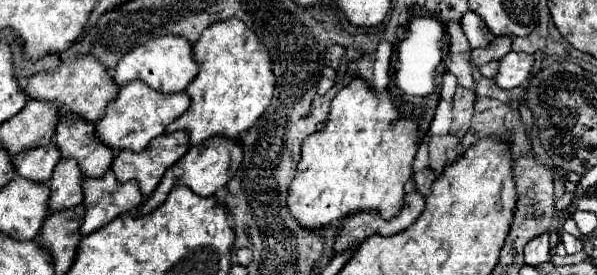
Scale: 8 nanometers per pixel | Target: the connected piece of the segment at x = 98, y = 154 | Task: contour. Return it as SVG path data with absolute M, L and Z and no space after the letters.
M62 117L56 125L52 143L64 159L76 159L84 177L100 179L112 163L114 151L94 137L94 125L78 117Z

